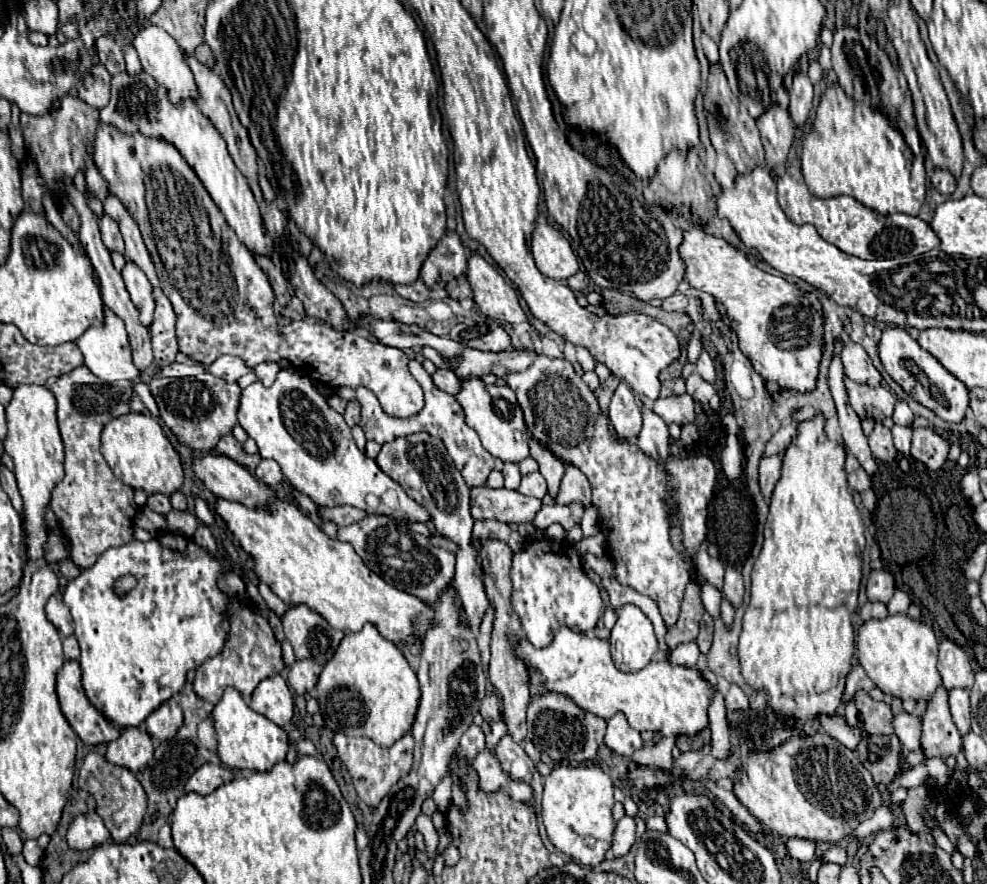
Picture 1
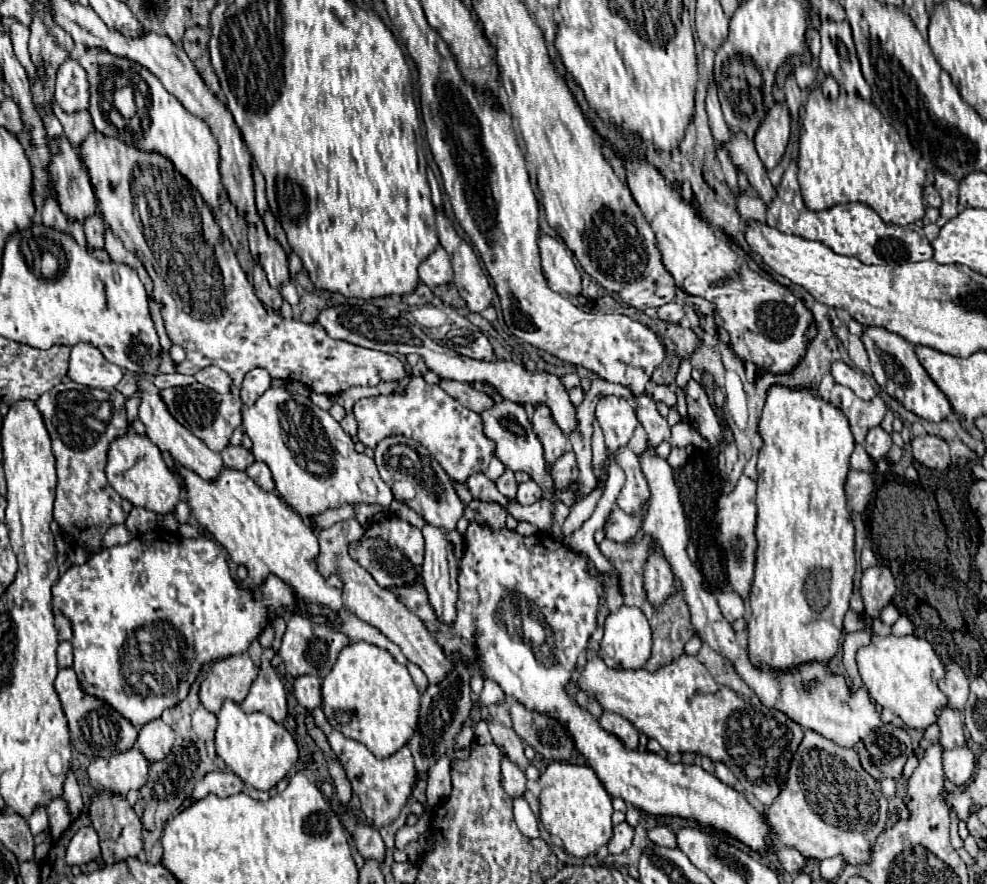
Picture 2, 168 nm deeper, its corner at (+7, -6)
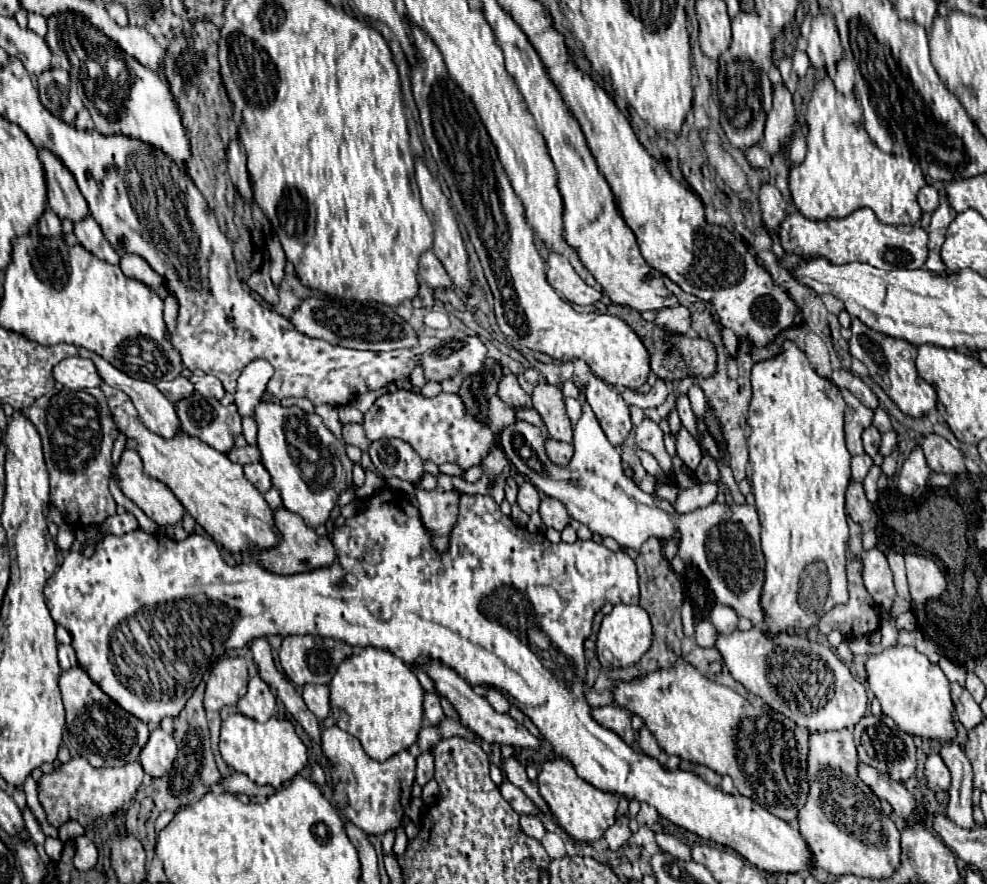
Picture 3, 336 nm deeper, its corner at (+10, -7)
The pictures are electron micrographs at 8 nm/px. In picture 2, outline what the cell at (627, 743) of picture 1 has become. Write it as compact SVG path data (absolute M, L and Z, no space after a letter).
M604 711L600 717L600 725L602 729L606 729L608 733L616 735L618 739L622 739L622 743L628 749L636 749L638 747L638 731L634 729L634 725L630 721L626 721L622 715L612 713L612 711Z

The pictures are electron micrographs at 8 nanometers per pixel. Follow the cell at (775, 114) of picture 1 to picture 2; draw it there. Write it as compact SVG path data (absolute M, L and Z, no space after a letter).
M776 103L768 111L766 119L762 121L754 137L758 157L768 171L780 163L788 145L788 137L790 137L790 113L786 109L786 103Z

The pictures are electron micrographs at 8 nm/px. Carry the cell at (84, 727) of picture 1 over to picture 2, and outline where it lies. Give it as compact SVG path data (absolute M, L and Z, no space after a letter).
M60 669L54 685L70 725L70 741L80 753L84 753L86 757L110 757L114 753L122 753L136 745L138 729L108 703L104 703L94 695L88 695L80 687L74 669Z

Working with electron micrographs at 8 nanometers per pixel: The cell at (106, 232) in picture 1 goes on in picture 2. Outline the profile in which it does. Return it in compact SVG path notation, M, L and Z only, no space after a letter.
M92 215L84 221L84 233L86 233L88 245L92 245L94 249L104 249L104 231L106 231L106 225L102 217Z

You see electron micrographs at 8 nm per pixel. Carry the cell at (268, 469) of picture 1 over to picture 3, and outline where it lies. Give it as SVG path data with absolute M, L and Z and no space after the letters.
M253 462L253 464L247 464L243 468L245 468L245 478L251 484L255 484L263 494L271 488L271 476L269 476L269 472L265 470L265 466L261 462Z

